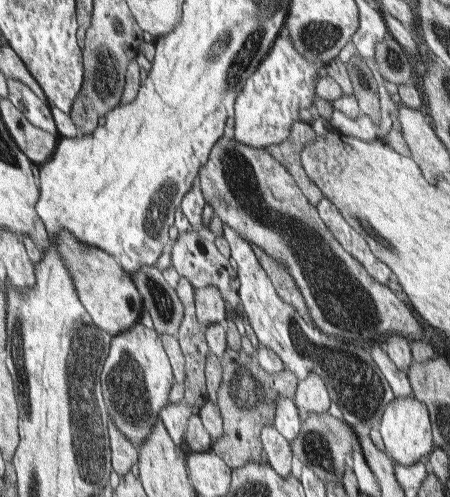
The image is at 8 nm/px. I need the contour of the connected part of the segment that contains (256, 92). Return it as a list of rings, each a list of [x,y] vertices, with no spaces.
[[[282,34],[276,40],[276,48],[272,48],[272,56],[268,56],[268,60],[264,60],[264,64],[260,63],[260,72],[256,70],[256,76],[252,76],[252,80],[248,80],[248,88],[242,88],[238,99],[235,101],[235,118],[234,120],[234,140],[240,144],[252,146],[252,148],[264,148],[266,145],[278,144],[290,135],[290,125],[300,121],[298,109],[308,109],[312,106],[312,98],[316,95],[316,83],[321,76],[318,69],[325,66],[322,62],[308,62],[306,58],[302,58],[296,48],[294,42],[288,38],[288,34]]]

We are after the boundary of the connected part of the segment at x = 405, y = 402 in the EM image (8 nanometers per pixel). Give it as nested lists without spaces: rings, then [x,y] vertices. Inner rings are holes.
[[[394,397],[382,413],[382,421],[378,429],[386,445],[386,454],[402,465],[412,465],[426,460],[433,451],[433,435],[426,405],[416,397]]]

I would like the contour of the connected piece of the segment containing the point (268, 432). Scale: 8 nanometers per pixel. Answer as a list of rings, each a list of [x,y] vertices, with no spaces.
[[[264,425],[261,431],[261,444],[266,451],[268,464],[282,477],[292,473],[292,451],[289,441],[276,430],[275,425]]]

